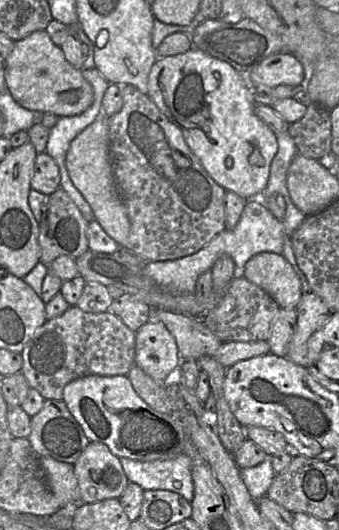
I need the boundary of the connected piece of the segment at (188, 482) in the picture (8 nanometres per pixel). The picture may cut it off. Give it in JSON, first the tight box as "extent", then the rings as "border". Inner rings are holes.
{"extent":[119,454,194,502],"border":[[[181,454],[174,459],[150,462],[119,459],[130,483],[146,490],[167,490],[179,494],[188,502],[194,497],[192,462]]]}

